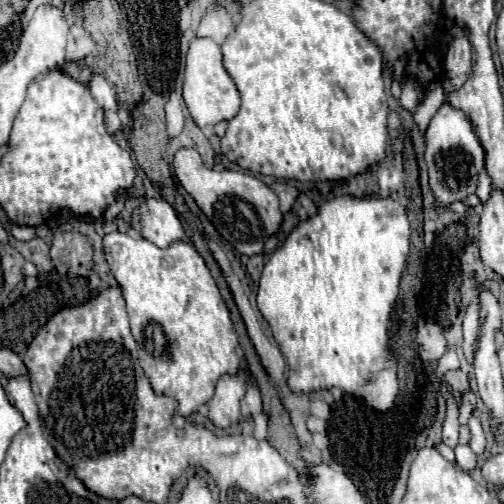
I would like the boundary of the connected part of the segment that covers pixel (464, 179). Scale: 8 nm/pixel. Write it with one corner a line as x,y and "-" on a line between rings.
442,105
426,129
426,163
430,187
436,195
438,207
448,207
452,201
462,201
476,191
476,177
484,169
484,149
474,135
472,123
466,115
450,105

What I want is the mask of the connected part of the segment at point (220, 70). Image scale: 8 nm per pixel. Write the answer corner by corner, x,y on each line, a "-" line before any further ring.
194,39
188,49
186,59
186,79
184,79
184,101
198,127
216,125
218,121
230,121
240,109
240,95
230,75
222,65
220,47
212,39

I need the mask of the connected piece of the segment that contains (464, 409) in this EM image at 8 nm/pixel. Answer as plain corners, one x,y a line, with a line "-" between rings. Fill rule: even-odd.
468,389
460,397
460,423
468,423
472,411
476,409
476,403
478,403
478,395
474,393
474,389

